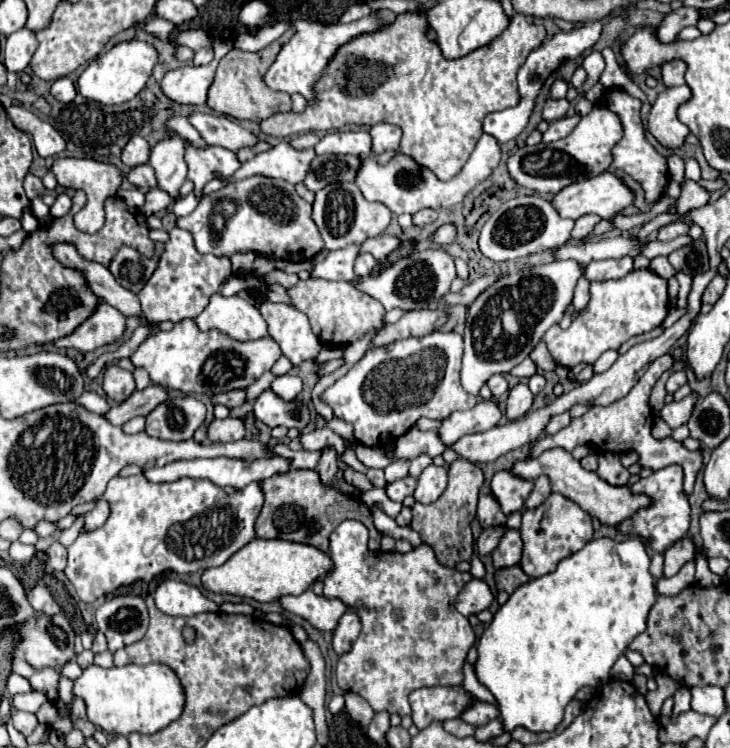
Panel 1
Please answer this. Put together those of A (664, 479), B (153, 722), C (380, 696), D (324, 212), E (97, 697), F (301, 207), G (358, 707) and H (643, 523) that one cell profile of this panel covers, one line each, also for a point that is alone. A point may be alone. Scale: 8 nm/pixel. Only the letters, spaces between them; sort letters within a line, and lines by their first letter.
A H
B E
C
D
F
G

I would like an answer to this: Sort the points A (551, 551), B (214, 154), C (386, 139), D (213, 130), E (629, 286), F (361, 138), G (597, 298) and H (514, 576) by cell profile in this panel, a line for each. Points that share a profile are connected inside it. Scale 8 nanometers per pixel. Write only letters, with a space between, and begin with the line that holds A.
A
B
C
D
E G
F
H

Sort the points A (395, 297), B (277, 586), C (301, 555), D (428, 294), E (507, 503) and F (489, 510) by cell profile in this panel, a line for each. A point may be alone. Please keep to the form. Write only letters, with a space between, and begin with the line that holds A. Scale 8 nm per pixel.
A D
B C
E
F

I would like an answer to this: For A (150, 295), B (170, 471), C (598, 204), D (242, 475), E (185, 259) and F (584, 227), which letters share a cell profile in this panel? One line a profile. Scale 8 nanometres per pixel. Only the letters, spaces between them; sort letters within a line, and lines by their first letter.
A E
B D
C
F

